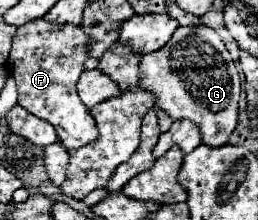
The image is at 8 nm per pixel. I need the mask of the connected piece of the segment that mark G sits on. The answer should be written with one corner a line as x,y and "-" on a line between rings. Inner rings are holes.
189,25
179,27
173,37
153,53
141,55
139,61
139,85
153,93
155,107
169,113
171,119
191,119
203,135
203,143
209,147
221,147
227,143
231,131
237,125
237,103
239,103
239,75
233,65
233,59
229,51
225,49
225,43
221,41
219,33
207,25

